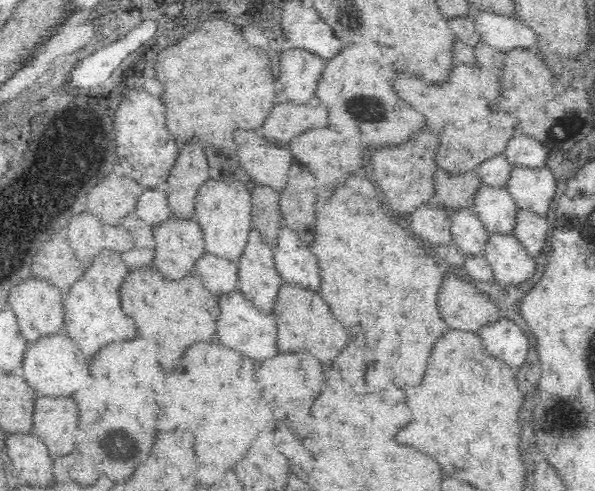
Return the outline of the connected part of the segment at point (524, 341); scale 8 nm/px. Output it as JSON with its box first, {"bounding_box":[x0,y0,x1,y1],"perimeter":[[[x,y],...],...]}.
{"bounding_box":[476,317,531,367],"perimeter":[[[499,317],[494,323],[486,323],[476,335],[490,355],[500,357],[512,367],[520,367],[527,359],[531,336],[515,317],[509,321]]]}

